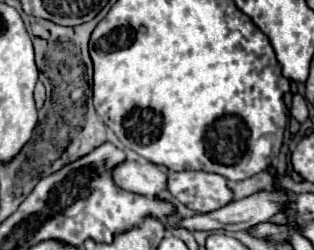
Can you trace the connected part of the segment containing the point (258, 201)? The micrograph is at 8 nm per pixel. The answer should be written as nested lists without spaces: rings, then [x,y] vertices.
[[[263,191],[241,201],[233,201],[213,213],[183,219],[183,225],[191,231],[193,229],[197,231],[215,231],[215,229],[243,231],[243,229],[255,227],[257,223],[263,223],[265,219],[281,211],[285,205],[287,205],[285,191]]]

